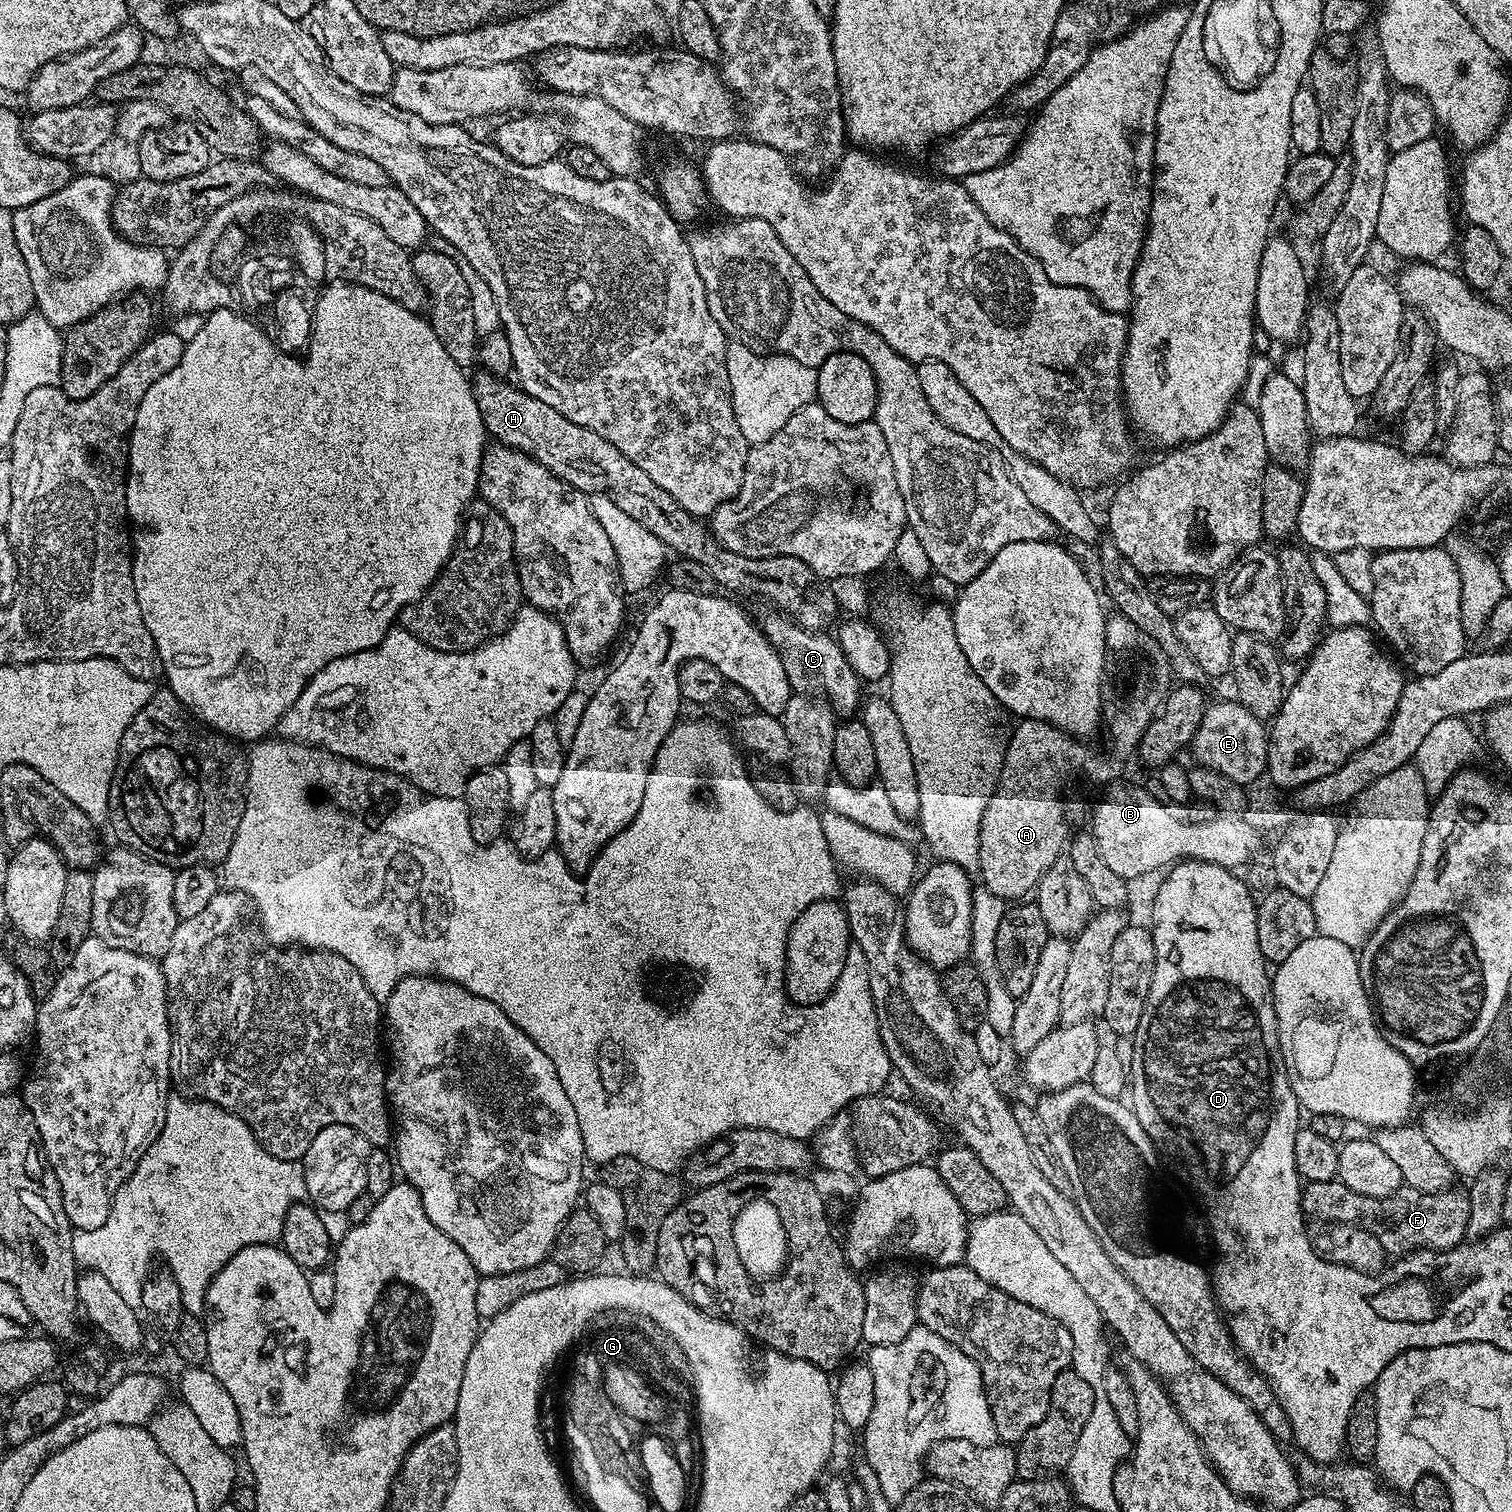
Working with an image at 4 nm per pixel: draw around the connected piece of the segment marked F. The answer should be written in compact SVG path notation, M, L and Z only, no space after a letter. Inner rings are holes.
M1339 1178L1326 1182L1307 1182L1300 1193L1305 1217L1330 1224L1356 1224L1382 1242L1389 1257L1399 1258L1418 1248L1443 1250L1465 1243L1470 1222L1470 1198L1467 1191L1423 1192L1402 1186L1386 1198L1370 1198L1350 1190Z

